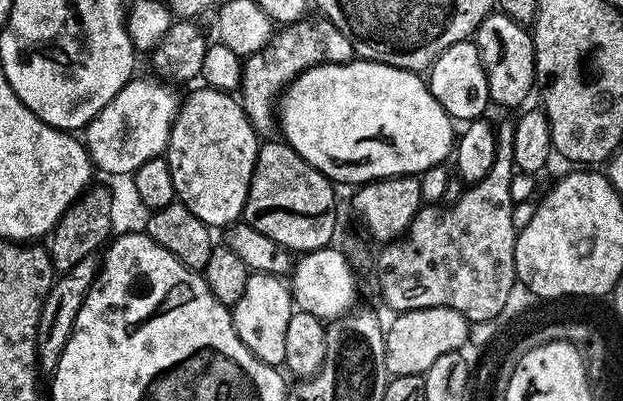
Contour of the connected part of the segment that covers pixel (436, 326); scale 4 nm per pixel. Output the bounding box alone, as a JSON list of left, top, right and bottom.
[385,306,468,376]

